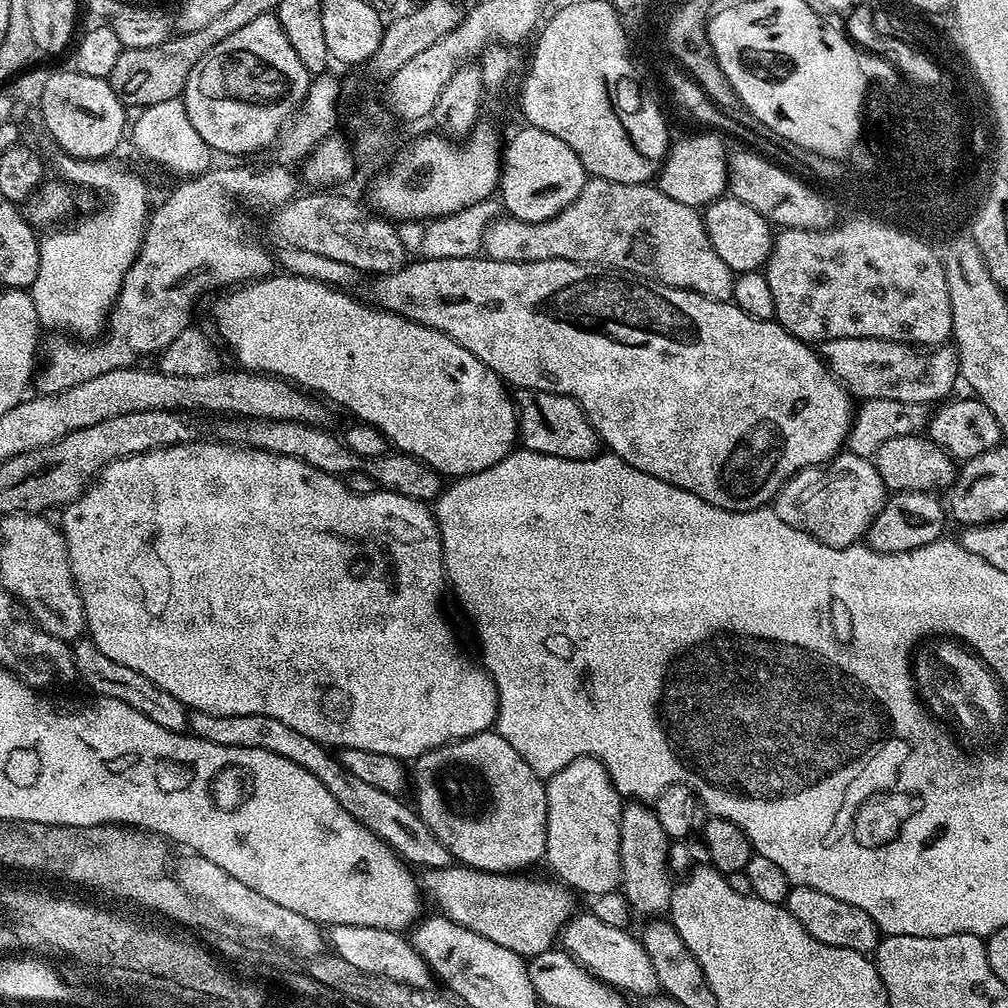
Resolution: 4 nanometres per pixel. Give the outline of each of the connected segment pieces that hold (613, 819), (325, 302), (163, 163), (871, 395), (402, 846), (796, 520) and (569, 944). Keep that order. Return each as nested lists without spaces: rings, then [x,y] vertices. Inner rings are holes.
[[[583,756],[547,777],[546,802],[546,864],[556,871],[555,879],[577,893],[585,892],[588,898],[617,891],[621,887],[619,842],[625,805],[604,763]]]
[[[273,274],[257,278],[251,282],[241,283],[239,286],[233,287],[236,288],[233,292],[218,297],[216,305],[212,308],[212,316],[216,319],[216,332],[224,339],[225,346],[232,351],[233,358],[240,363],[236,364],[243,371],[287,381],[297,389],[323,398],[329,405],[332,403],[337,404],[340,408],[345,408],[352,415],[352,418],[355,418],[359,423],[368,424],[377,432],[381,432],[395,451],[403,452],[406,456],[413,456],[416,460],[429,464],[435,472],[439,472],[444,478],[459,478],[481,472],[498,462],[502,462],[502,458],[506,458],[508,453],[513,451],[518,440],[516,406],[513,397],[500,375],[494,370],[490,370],[478,358],[474,358],[474,354],[470,354],[470,350],[466,350],[458,342],[454,342],[449,336],[430,326],[415,324],[412,320],[405,320],[404,317],[396,315],[395,312],[389,312],[380,306],[371,308],[370,305],[355,300],[352,294],[347,291],[331,288],[329,284],[323,284],[310,278],[287,274],[280,275]]]
[[[183,99],[170,102],[158,102],[154,106],[143,109],[136,121],[130,124],[130,140],[132,144],[152,164],[157,164],[164,172],[176,178],[191,178],[207,172],[214,164],[214,153],[211,146],[202,142],[202,134],[194,130],[190,122],[190,114],[186,114]]]
[[[834,338],[823,341],[818,351],[833,376],[853,397],[864,400],[894,398],[898,402],[932,406],[951,397],[952,387],[958,384],[958,357],[948,346],[923,352],[919,347],[899,344],[897,340]]]
[[[189,711],[187,727],[191,735],[200,736],[206,742],[214,742],[218,746],[270,750],[290,758],[292,762],[297,762],[303,769],[310,770],[310,774],[314,774],[326,786],[326,790],[334,795],[334,800],[351,817],[366,826],[380,840],[386,841],[407,863],[414,866],[420,864],[420,867],[425,869],[446,868],[453,863],[450,852],[409,803],[406,805],[401,797],[386,794],[385,791],[377,790],[360,778],[350,775],[341,766],[339,759],[335,755],[330,756],[323,745],[314,739],[307,738],[304,734],[299,734],[298,730],[291,729],[284,722],[270,718],[269,715],[215,716],[205,712]]]
[[[851,454],[837,455],[823,465],[821,472],[824,473],[817,480],[812,480],[813,473],[808,470],[799,472],[797,476],[791,476],[777,494],[774,510],[780,515],[782,522],[810,534],[820,543],[835,548],[845,548],[847,544],[857,543],[867,533],[874,518],[884,508],[886,499],[884,480],[869,457]]]
[[[591,911],[573,915],[559,933],[558,944],[572,959],[580,963],[592,976],[599,977],[605,983],[621,993],[634,992],[639,998],[655,996],[661,991],[658,978],[654,974],[654,966],[650,962],[650,954],[646,954],[643,939],[631,936],[628,928],[610,926],[596,918]]]

